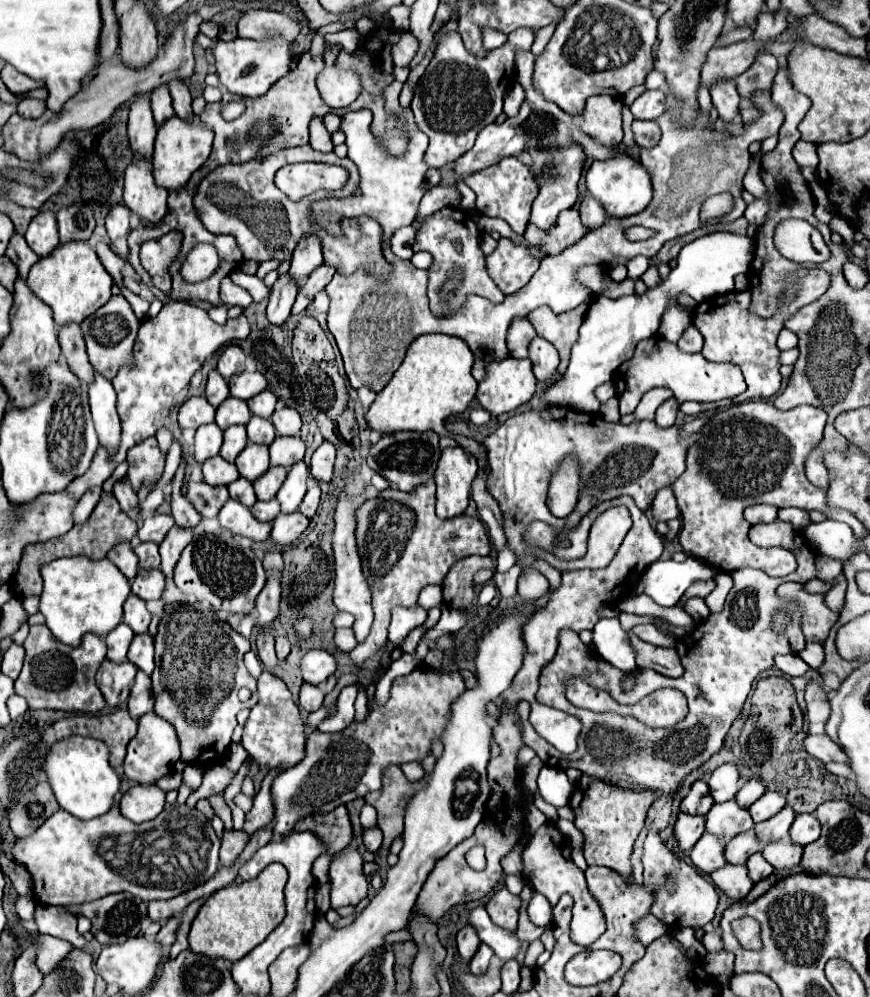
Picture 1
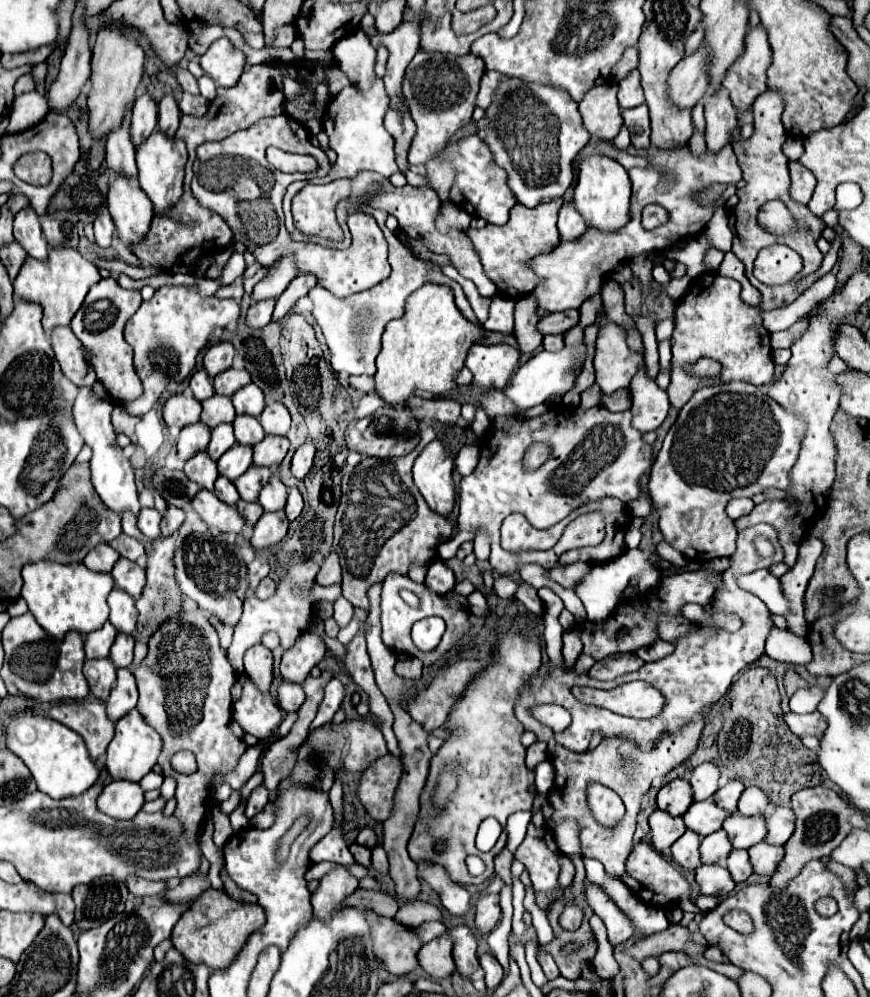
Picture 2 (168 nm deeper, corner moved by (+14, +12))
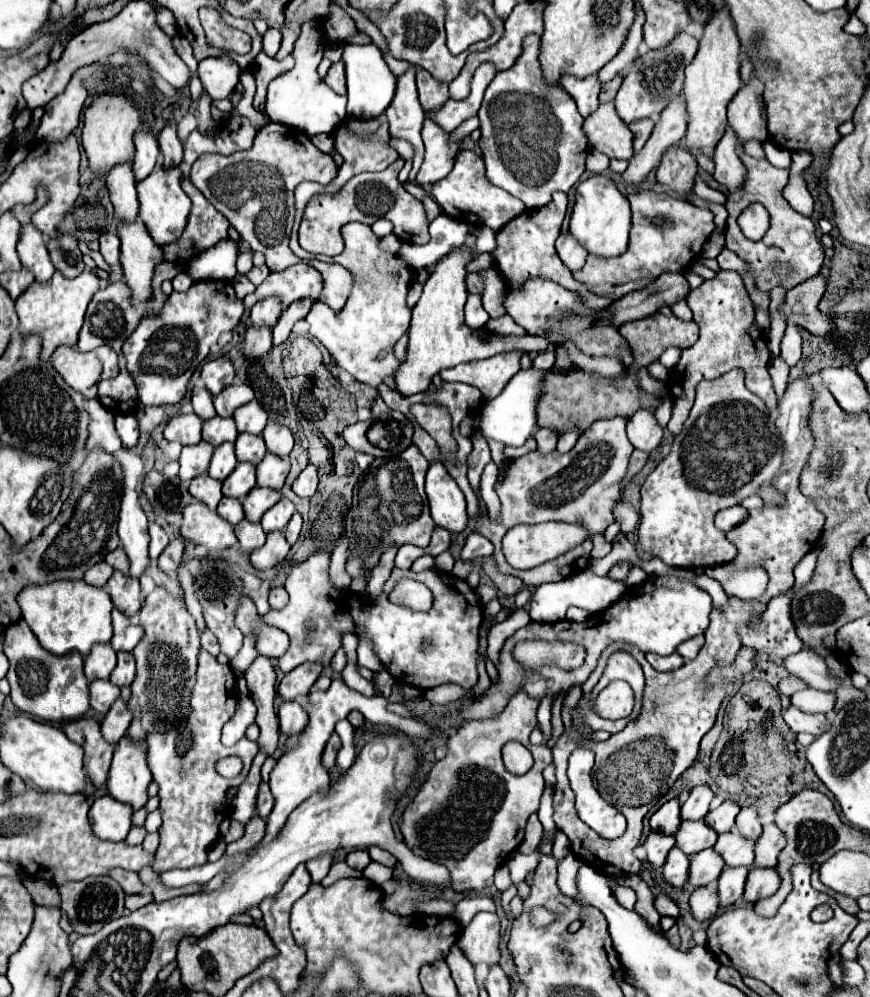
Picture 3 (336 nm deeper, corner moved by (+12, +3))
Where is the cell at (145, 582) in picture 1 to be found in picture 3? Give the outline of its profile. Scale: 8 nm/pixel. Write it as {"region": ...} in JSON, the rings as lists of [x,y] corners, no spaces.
{"region":[[[114,572],[112,574],[112,580],[108,580],[106,584],[108,588],[108,594],[112,596],[112,602],[114,606],[124,612],[126,616],[134,616],[138,610],[140,610],[140,582],[132,576],[126,576],[122,572]]]}

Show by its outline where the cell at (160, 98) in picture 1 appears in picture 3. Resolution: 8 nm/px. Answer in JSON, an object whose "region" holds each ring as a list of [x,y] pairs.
{"region":[[[138,128],[134,134],[134,146],[136,146],[136,154],[134,154],[134,176],[136,180],[144,180],[156,166],[158,160],[158,140],[150,130],[142,130]]]}

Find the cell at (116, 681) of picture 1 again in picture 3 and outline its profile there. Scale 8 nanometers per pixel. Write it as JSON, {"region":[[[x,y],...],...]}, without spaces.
{"region":[[[110,680],[90,682],[90,706],[98,714],[106,714],[118,696],[120,696],[120,688],[114,686]]]}

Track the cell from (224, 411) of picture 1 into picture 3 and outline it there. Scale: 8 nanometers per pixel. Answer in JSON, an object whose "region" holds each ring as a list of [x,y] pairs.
{"region":[[[214,416],[210,420],[204,420],[202,428],[202,440],[208,440],[212,446],[220,446],[222,442],[234,442],[238,436],[234,418],[222,418]]]}

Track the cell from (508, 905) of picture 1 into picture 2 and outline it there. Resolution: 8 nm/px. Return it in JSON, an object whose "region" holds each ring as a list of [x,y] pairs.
{"region":[[[482,893],[482,897],[476,903],[476,931],[480,935],[488,935],[500,921],[500,905],[498,905],[498,895]]]}

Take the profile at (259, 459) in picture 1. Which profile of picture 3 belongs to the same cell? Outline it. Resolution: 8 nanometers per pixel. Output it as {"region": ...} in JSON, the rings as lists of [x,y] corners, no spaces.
{"region":[[[238,462],[234,472],[222,482],[222,494],[232,498],[244,498],[256,486],[256,466]]]}

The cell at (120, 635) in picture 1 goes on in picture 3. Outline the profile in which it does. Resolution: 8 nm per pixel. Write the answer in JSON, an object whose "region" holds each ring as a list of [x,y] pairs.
{"region":[[[94,644],[90,654],[84,656],[84,672],[92,682],[96,678],[108,678],[116,666],[116,652],[110,644]]]}

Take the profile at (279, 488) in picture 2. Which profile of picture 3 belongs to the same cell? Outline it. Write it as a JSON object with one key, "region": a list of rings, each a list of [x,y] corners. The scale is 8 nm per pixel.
{"region":[[[280,498],[260,520],[264,532],[272,532],[272,530],[284,530],[288,520],[294,514],[294,504],[288,498]]]}

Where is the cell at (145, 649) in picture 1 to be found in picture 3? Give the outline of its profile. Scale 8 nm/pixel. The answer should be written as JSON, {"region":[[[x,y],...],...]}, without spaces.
{"region":[[[118,652],[118,664],[110,674],[112,684],[122,688],[126,684],[132,684],[134,676],[136,676],[136,660],[134,660],[132,652]]]}

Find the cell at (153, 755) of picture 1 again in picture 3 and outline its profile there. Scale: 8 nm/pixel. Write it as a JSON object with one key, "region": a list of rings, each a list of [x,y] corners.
{"region":[[[128,734],[116,744],[112,766],[108,772],[108,792],[118,802],[128,802],[134,810],[148,802],[148,784],[152,774],[146,760],[144,742],[132,740]]]}

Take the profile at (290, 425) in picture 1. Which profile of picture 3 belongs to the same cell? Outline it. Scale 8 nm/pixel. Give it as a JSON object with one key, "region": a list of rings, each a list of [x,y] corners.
{"region":[[[268,424],[262,432],[262,438],[266,440],[268,452],[282,456],[282,458],[286,458],[294,446],[294,438],[292,438],[290,428],[282,426],[282,424]]]}

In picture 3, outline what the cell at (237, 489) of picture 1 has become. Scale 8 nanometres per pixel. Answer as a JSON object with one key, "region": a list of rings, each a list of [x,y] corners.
{"region":[[[224,496],[218,504],[218,514],[224,518],[224,520],[230,520],[230,524],[238,524],[240,518],[244,518],[244,510],[242,510],[242,504],[238,498],[230,498],[230,496]]]}

